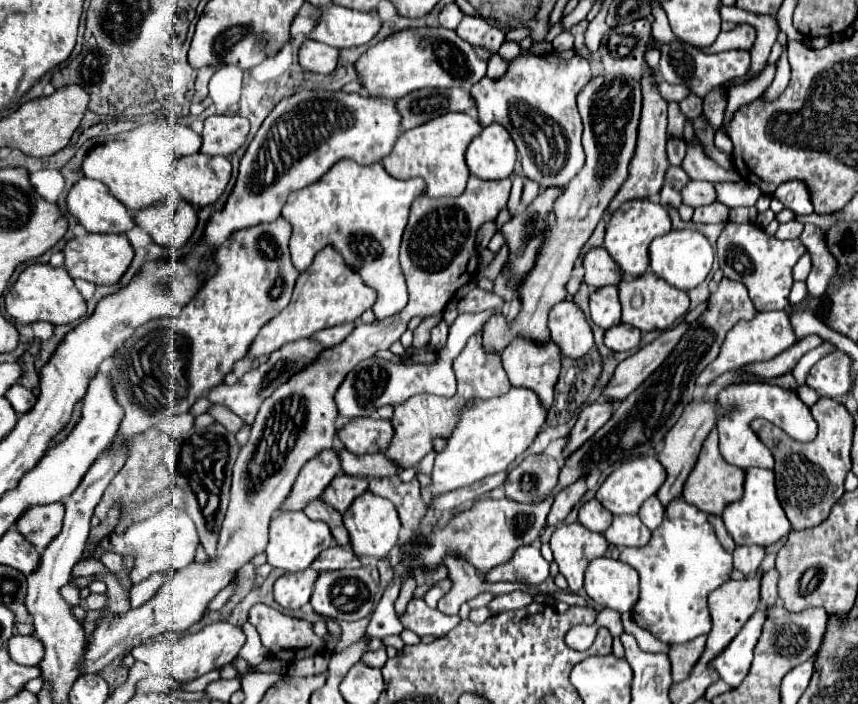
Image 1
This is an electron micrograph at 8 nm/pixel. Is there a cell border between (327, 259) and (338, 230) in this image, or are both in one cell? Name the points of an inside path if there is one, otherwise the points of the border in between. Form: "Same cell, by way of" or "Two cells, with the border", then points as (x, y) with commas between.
Two cells, with the border (303, 273), (307, 267), (311, 266), (314, 254), (328, 246), (338, 251), (339, 255), (345, 260), (345, 263), (354, 268)

